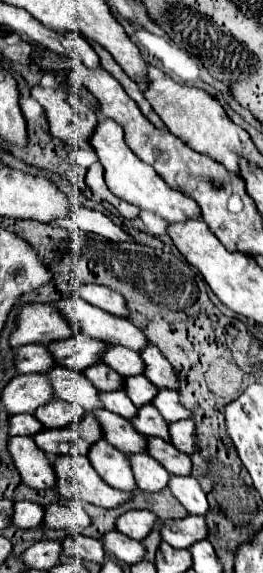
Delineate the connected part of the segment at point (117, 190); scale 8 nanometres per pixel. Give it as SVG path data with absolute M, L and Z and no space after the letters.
M105 118L103 122L99 122L97 128L95 128L95 134L91 138L91 144L97 152L99 162L105 168L105 182L107 182L109 190L115 196L119 196L121 200L125 200L125 202L129 202L129 204L133 204L141 210L149 210L149 212L161 216L167 224L187 222L191 218L203 218L201 208L199 208L197 202L193 202L183 192L177 192L177 190L169 188L163 182L163 178L159 178L157 172L149 164L139 160L135 156L135 152L129 150L129 146L125 144L125 138L123 138L123 128L115 120Z

